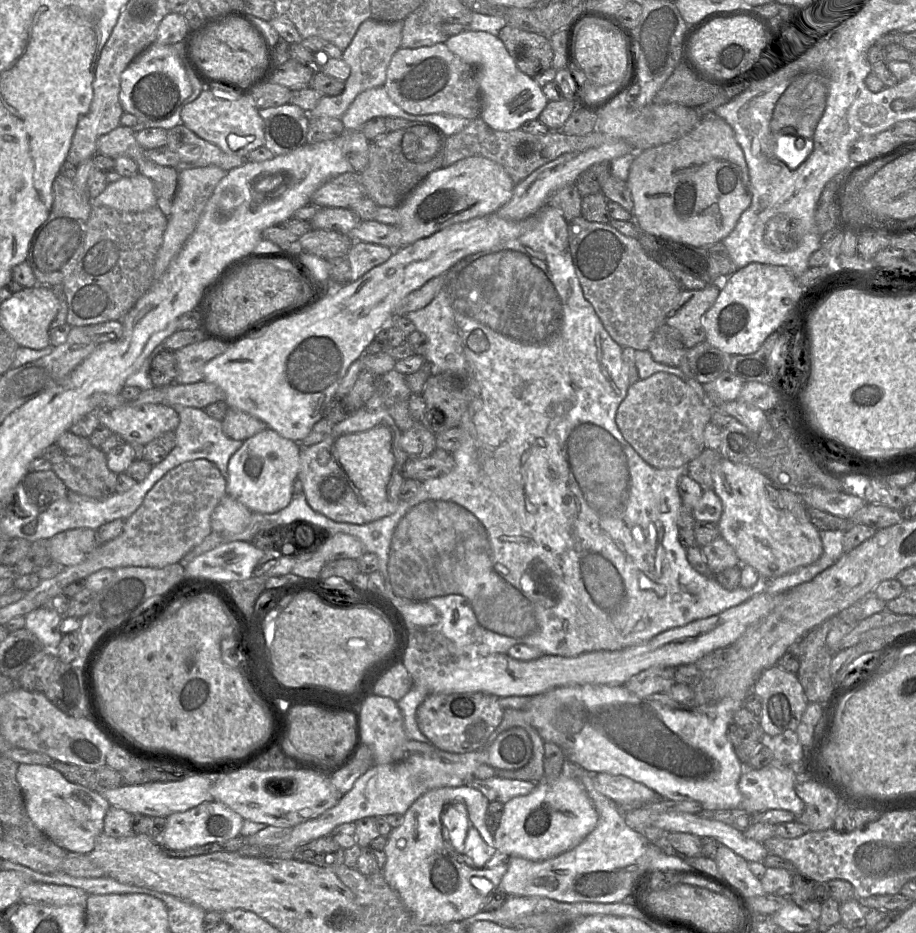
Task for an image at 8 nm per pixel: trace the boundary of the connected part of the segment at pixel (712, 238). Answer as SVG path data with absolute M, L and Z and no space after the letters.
M703 115L692 131L677 140L637 151L629 169L627 185L634 202L632 221L642 233L699 248L722 242L751 203L749 173L743 151L730 125L714 115Z

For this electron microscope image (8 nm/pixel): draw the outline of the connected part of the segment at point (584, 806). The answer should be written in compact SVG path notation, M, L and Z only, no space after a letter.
M560 774L560 776L555 779L542 780L541 782L538 782L535 789L529 794L517 796L504 804L504 811L500 824L497 830L493 833L494 846L500 853L505 854L509 858L521 857L530 861L544 861L575 848L588 836L589 833L593 831L593 829L597 826L598 821L599 814L584 787L578 781L564 777Z

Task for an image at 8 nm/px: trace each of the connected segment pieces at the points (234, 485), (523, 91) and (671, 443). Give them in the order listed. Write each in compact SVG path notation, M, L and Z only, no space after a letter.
M266 428L255 436L243 441L242 446L237 452L230 458L228 465L228 478L227 478L227 495L231 496L238 502L245 505L253 513L272 514L278 512L289 505L293 497L293 483L298 477L300 471L300 447L297 442L284 438L271 428Z
M464 31L445 40L447 48L473 67L481 95L480 118L499 131L520 129L527 121L539 117L549 100L533 77L522 73L501 40L484 31Z
M655 373L652 376L638 380L637 382L631 384L627 391L625 399L621 402L616 413L616 424L620 432L622 433L624 439L633 447L633 449L640 455L640 457L650 466L658 469L665 468L679 468L681 466L687 466L687 464L699 456L705 449L704 441L704 430L706 425L711 421L711 416L713 413L714 405L710 399L710 402L703 402L696 392L687 384L685 384L677 376L669 373Z

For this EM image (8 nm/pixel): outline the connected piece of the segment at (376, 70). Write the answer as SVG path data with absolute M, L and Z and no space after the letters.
M372 18L363 21L345 50L342 59L350 68L349 77L344 82L344 90L336 96L322 96L317 105L307 112L310 117L328 116L341 118L354 99L361 92L384 85L386 70L392 55L400 48L403 21L379 22Z

